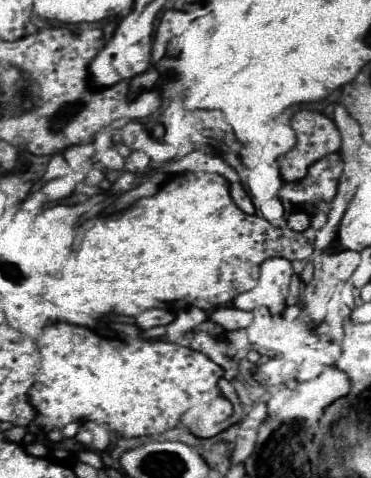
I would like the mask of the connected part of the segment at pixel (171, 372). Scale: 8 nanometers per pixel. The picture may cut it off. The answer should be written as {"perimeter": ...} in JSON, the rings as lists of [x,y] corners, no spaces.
{"perimeter":[[[69,322],[46,324],[37,330],[37,336],[32,340],[39,348],[41,358],[37,366],[37,380],[29,392],[29,404],[35,408],[37,424],[49,442],[61,442],[63,426],[73,420],[111,424],[111,428],[125,438],[163,434],[165,430],[175,428],[189,408],[215,400],[219,394],[217,382],[223,378],[223,368],[205,354],[165,340],[105,338],[91,332],[91,328]]]}

